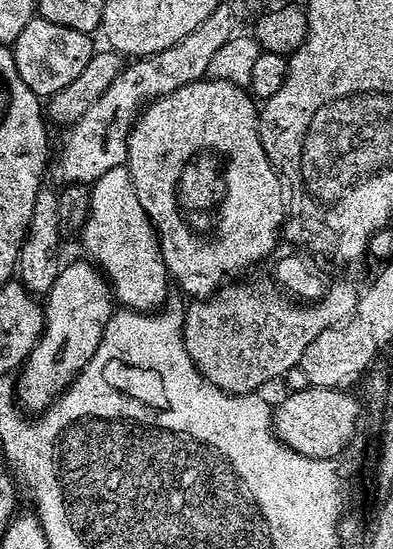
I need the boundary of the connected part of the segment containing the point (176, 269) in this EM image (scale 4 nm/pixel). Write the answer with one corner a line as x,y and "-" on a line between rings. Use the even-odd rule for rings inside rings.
206,78
146,104
133,124
127,142
131,182
157,231
170,277
186,297
212,297
228,276
271,255
277,236
279,240
283,216
273,205
273,187
278,177
263,150
261,135
257,132
258,119
258,105
246,89
226,80

